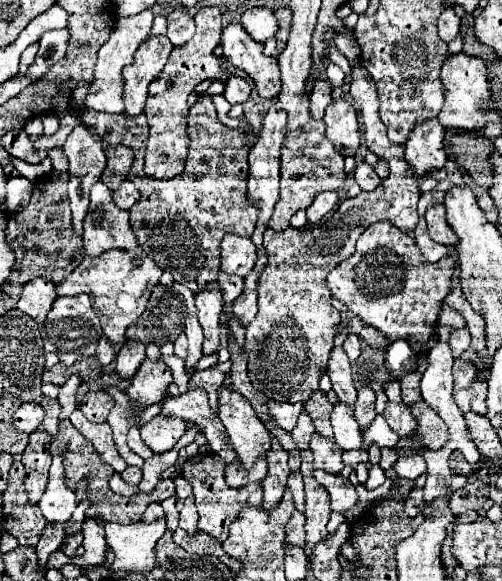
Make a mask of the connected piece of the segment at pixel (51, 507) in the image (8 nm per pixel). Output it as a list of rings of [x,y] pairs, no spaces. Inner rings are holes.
[[[54,457],[50,465],[50,481],[46,487],[46,493],[42,495],[38,507],[42,509],[44,517],[52,521],[68,521],[74,513],[76,507],[76,497],[74,493],[66,487],[64,483],[64,467],[62,467],[62,457]]]

